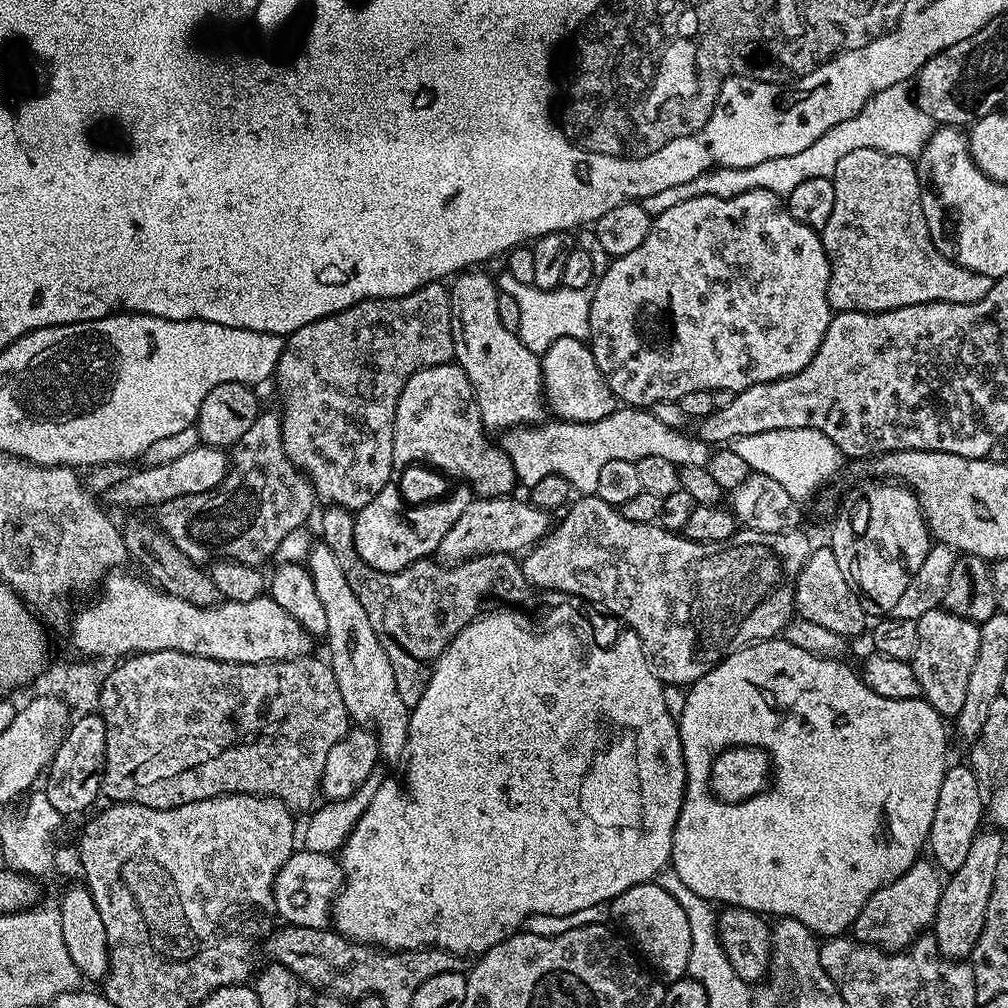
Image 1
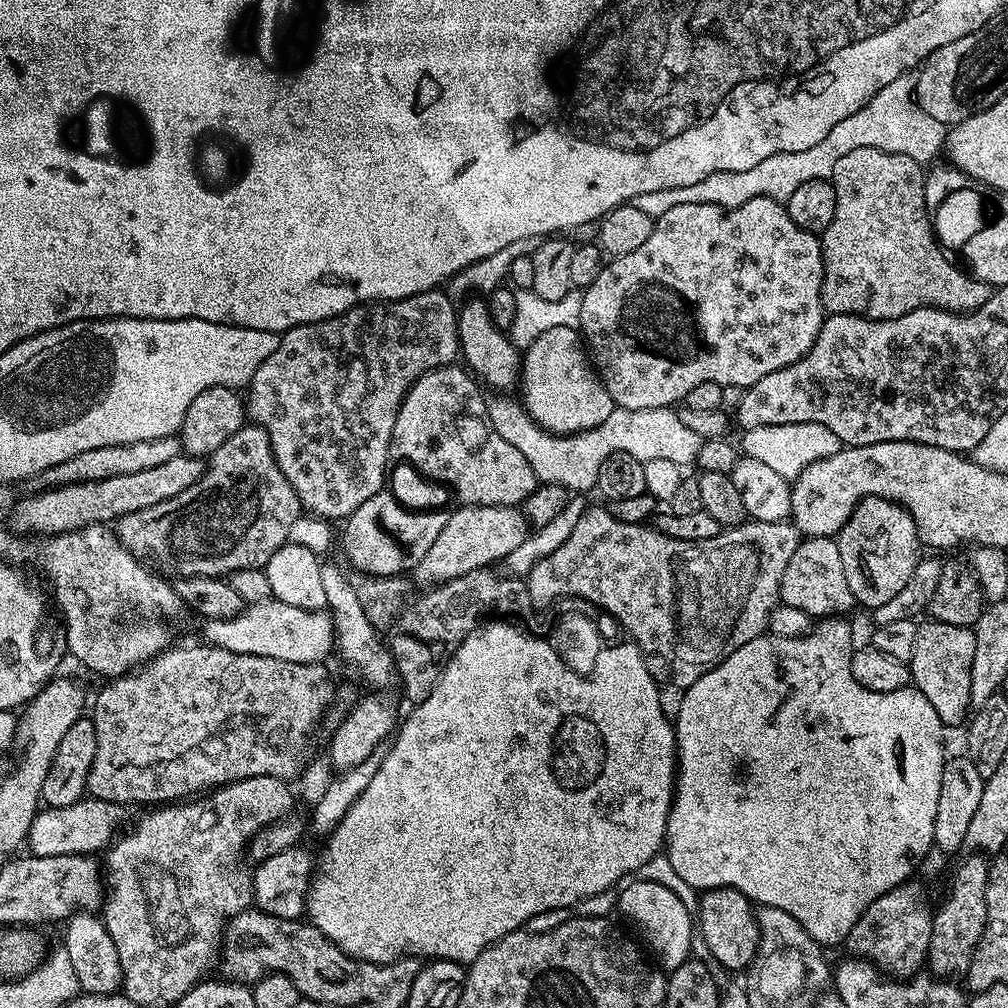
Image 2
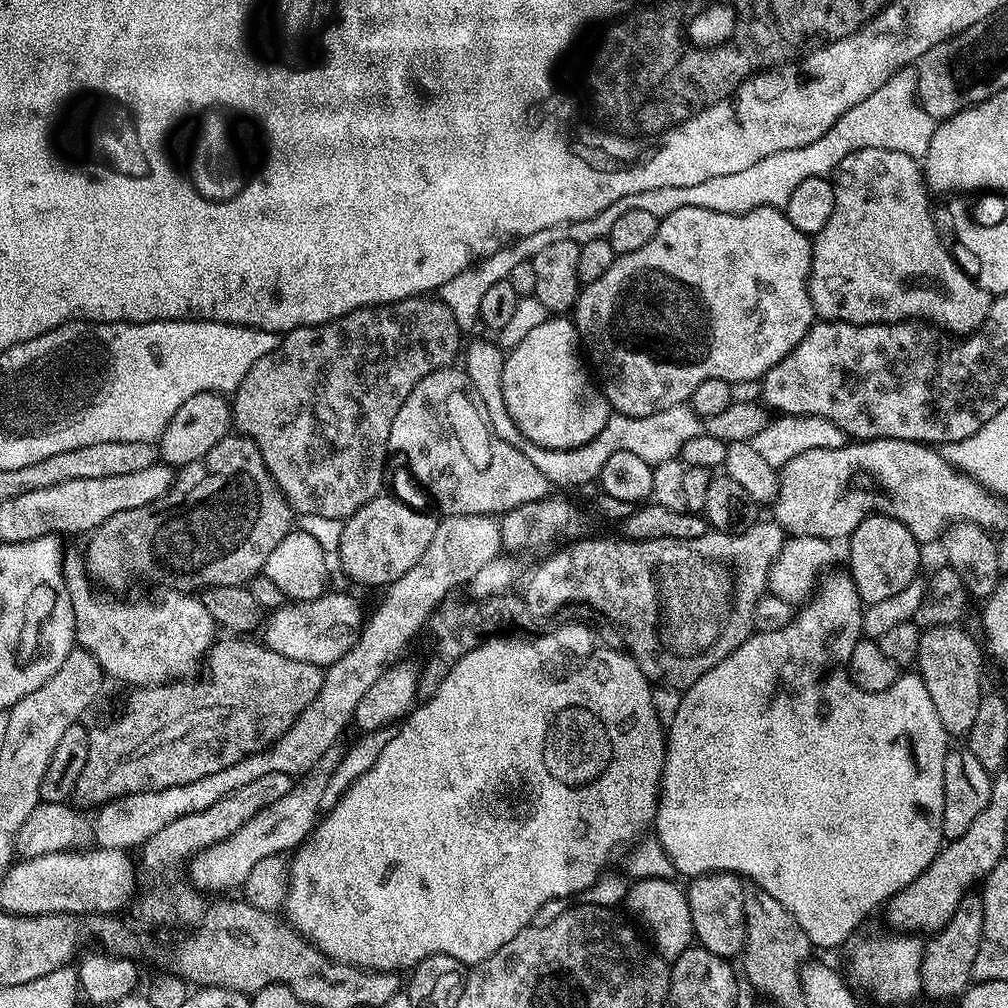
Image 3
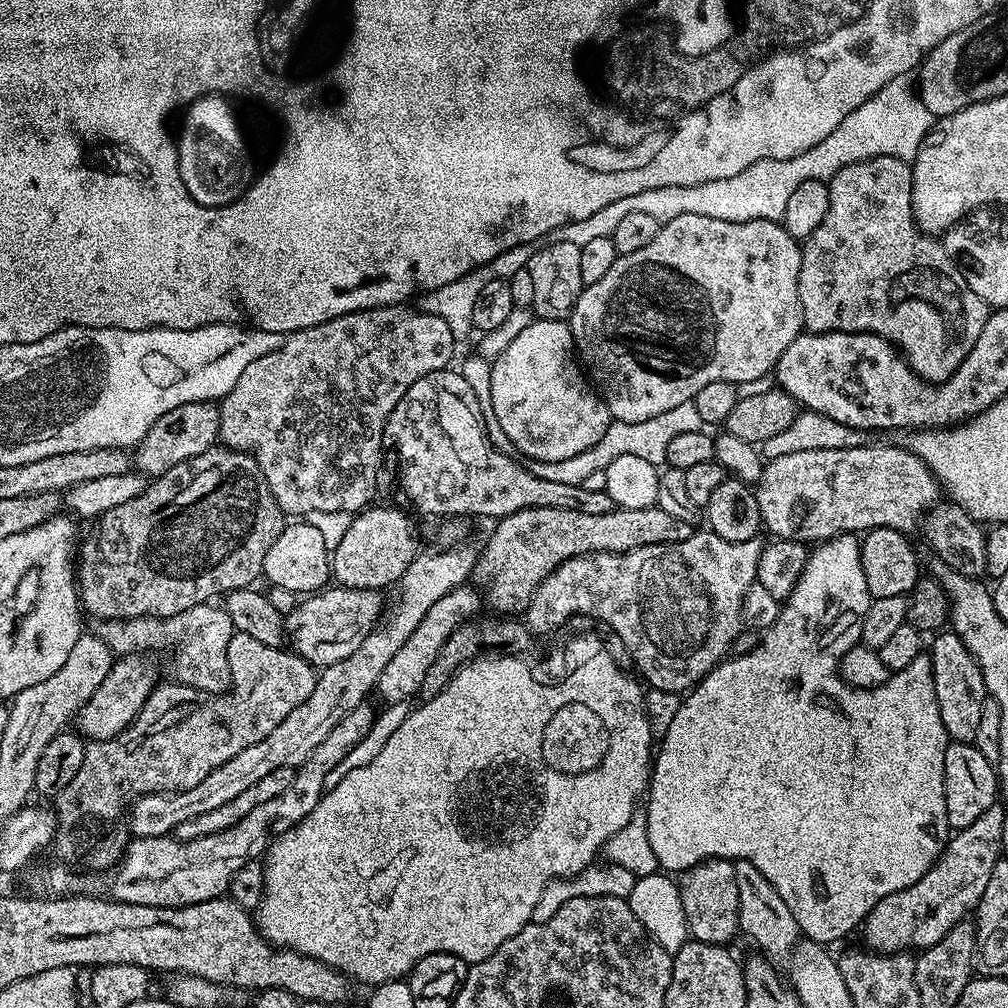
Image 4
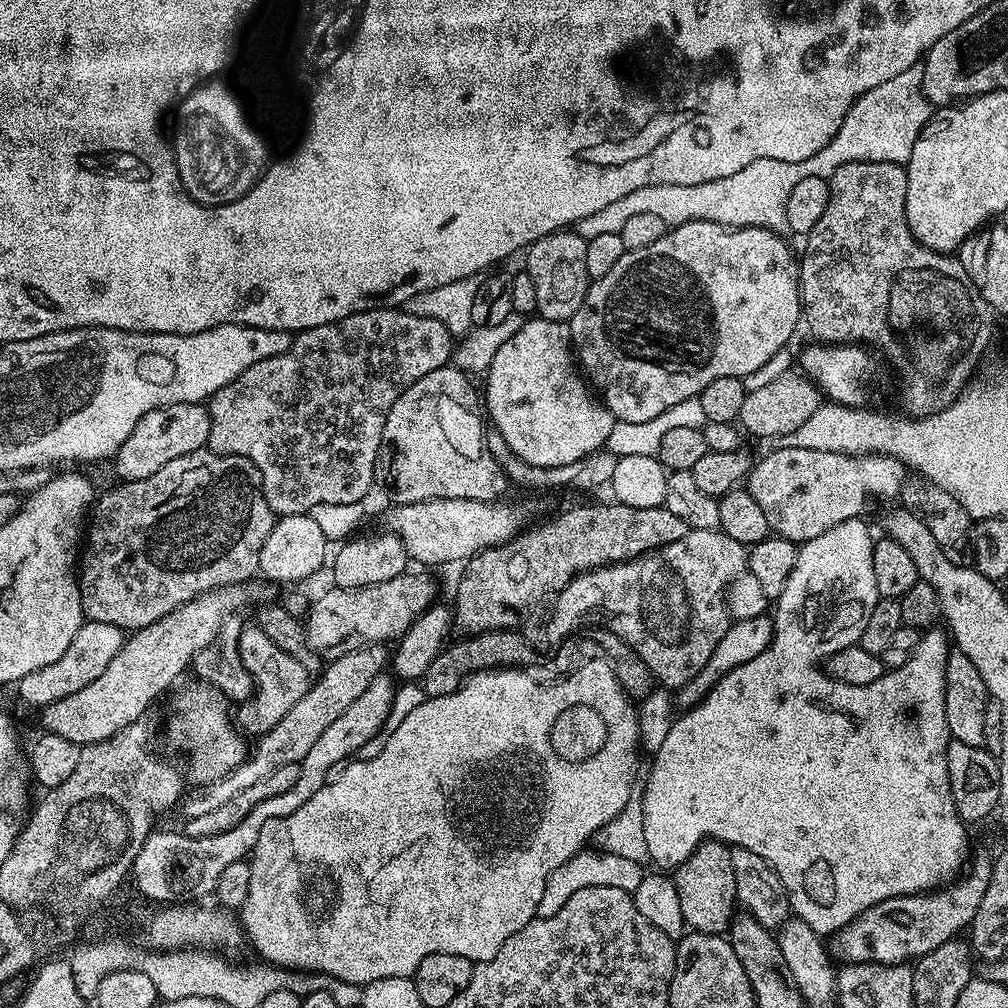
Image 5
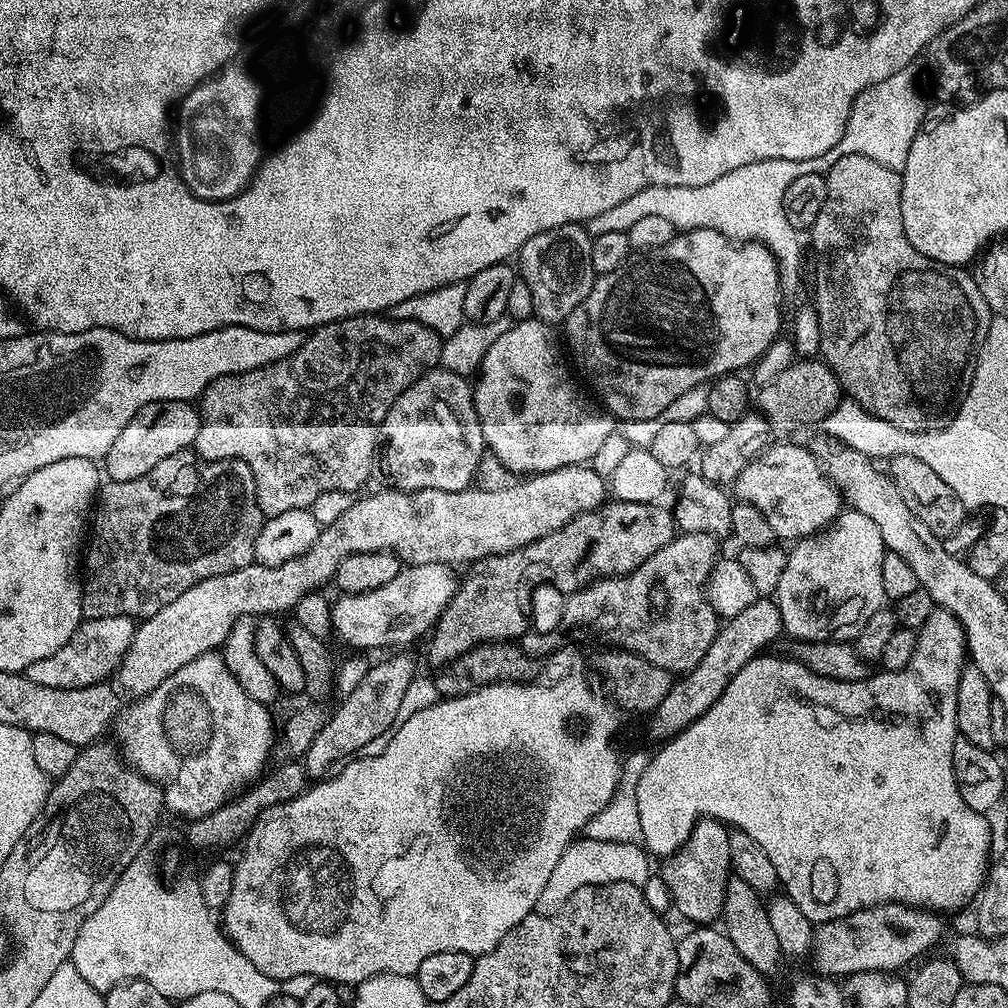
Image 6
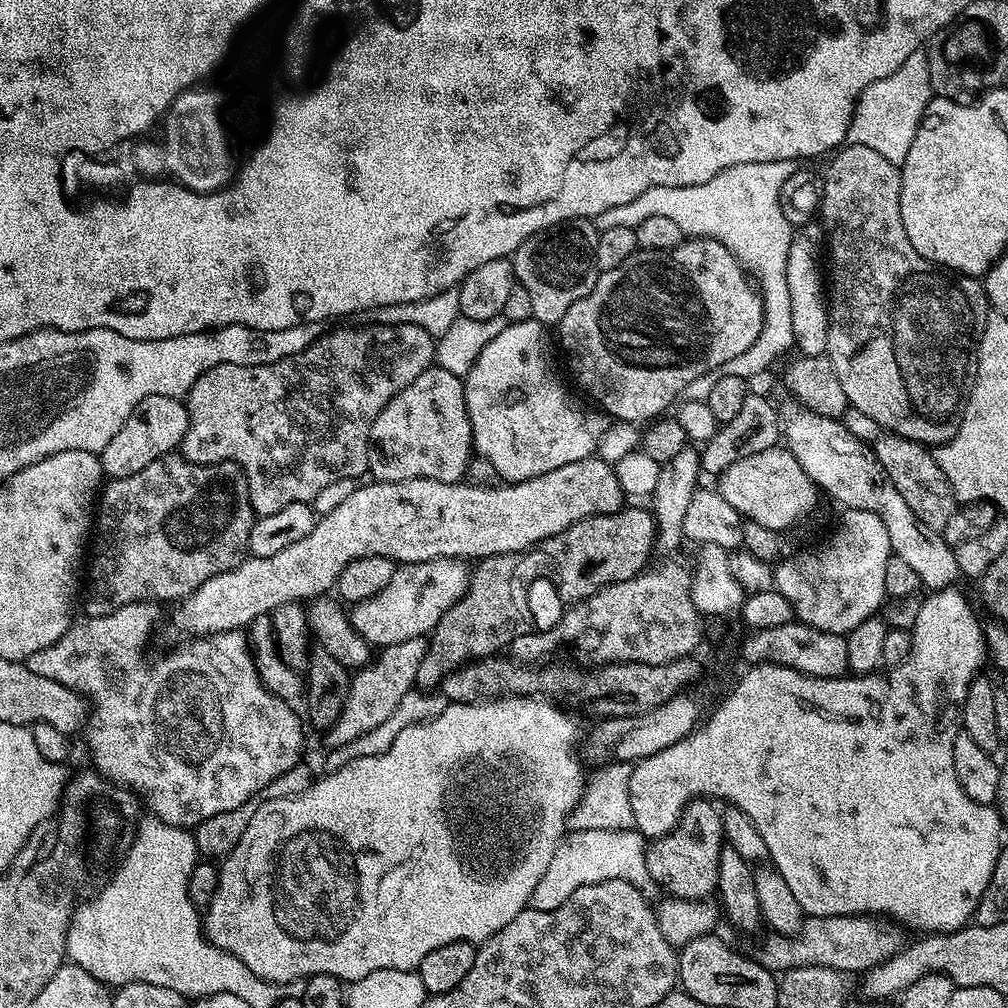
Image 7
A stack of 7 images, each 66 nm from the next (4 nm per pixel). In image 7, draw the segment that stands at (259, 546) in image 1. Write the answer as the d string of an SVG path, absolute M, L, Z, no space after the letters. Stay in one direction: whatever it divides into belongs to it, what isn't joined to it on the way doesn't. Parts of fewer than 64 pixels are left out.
M169 454L150 462L146 470L138 470L138 474L130 474L130 478L118 478L108 480L103 485L98 496L98 511L94 516L94 544L96 540L96 553L92 556L92 565L86 568L86 588L88 584L88 597L84 600L84 616L105 616L114 610L118 610L124 604L143 604L145 602L161 602L160 600L172 600L179 602L189 596L202 582L222 574L226 570L236 568L240 561L249 555L248 539L254 523L254 513L250 502L250 490L246 474L237 464L227 460L217 464L195 464L185 460L183 455Z

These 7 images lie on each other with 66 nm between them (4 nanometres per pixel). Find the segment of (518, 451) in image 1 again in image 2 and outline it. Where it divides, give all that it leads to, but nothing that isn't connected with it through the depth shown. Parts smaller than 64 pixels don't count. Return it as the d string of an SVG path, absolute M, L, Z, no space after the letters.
M494 400L487 403L488 421L500 438L520 451L526 458L539 483L561 485L573 493L589 493L596 487L597 472L603 462L616 452L626 453L624 448L624 420L612 420L611 416L597 427L574 435L557 436L545 432L529 418L521 403Z

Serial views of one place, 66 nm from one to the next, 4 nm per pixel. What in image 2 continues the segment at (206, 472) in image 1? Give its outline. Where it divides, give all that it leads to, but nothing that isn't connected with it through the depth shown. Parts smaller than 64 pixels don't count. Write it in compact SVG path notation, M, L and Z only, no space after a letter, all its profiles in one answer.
M181 454L170 458L170 462L165 462L162 466L154 466L154 470L141 470L138 474L118 474L118 478L102 478L98 482L64 484L61 488L40 490L37 496L15 505L14 524L17 529L21 528L21 533L37 532L37 537L40 538L57 536L91 524L108 526L126 514L158 506L158 502L166 502L166 498L182 494L182 490L198 482L205 467L203 459Z

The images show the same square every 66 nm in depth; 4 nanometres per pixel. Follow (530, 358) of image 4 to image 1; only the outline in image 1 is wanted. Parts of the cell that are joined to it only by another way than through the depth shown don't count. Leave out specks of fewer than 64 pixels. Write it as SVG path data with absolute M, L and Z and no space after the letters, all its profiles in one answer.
M558 338L558 342L554 342L542 354L540 369L544 375L544 398L553 417L559 418L561 421L592 423L606 418L618 408L616 395L610 390L602 370L598 370L598 362L594 362L591 347L585 341L578 338Z

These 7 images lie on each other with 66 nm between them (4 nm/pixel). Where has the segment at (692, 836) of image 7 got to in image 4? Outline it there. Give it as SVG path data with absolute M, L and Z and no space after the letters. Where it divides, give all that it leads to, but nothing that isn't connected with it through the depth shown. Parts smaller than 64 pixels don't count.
M724 859L704 860L689 868L678 880L680 901L691 937L711 944L727 945L739 933L738 884L735 863Z

